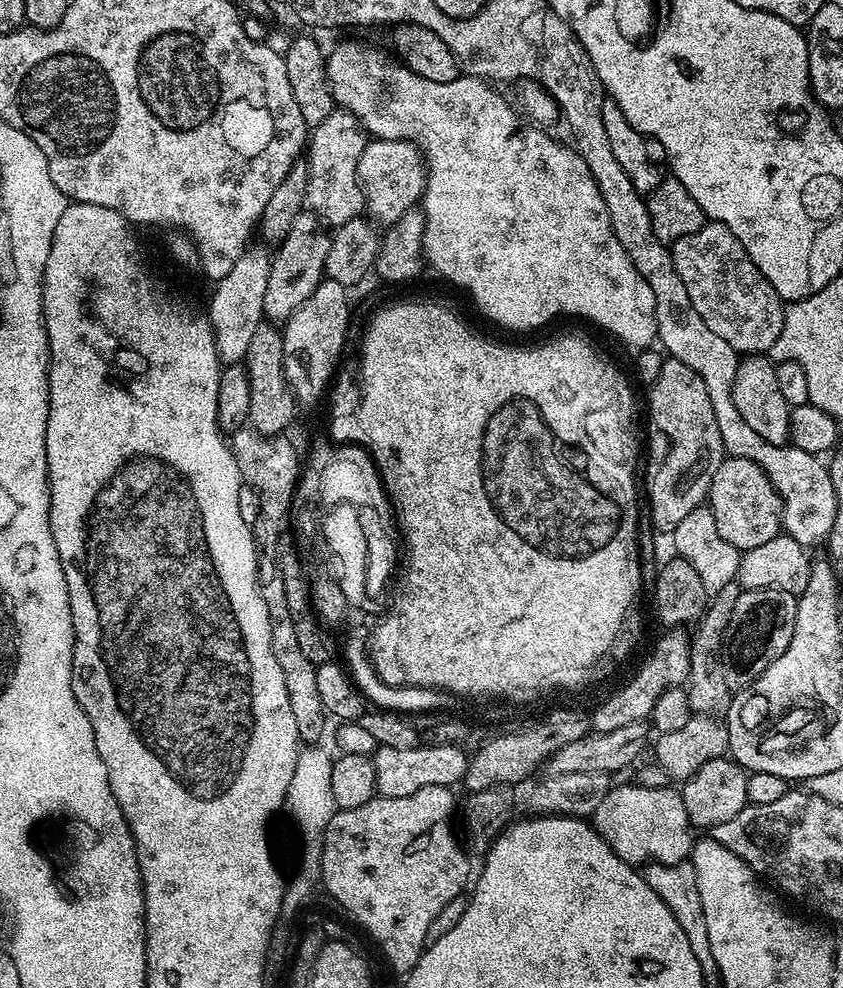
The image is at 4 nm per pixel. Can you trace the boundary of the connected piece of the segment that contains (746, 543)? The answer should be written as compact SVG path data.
M728 456L718 466L706 497L707 507L718 522L718 534L738 549L763 546L770 538L781 535L784 504L770 478L753 460Z

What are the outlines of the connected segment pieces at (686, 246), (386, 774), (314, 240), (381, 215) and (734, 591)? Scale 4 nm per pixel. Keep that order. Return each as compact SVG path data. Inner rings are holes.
M715 222L705 223L702 230L676 241L670 251L674 266L686 286L686 294L690 294L694 310L698 310L702 322L706 322L706 326L710 326L718 338L726 338L726 342L730 342L730 346L740 354L764 354L772 349L778 334L782 334L785 301L781 300L774 286L770 286L770 282L727 226Z
M422 742L416 748L398 750L398 746L379 745L371 753L376 779L376 791L386 798L402 798L422 790L422 786L456 786L468 773L469 754L463 747L455 744Z
M303 210L294 218L289 233L278 244L276 254L271 257L269 278L266 279L263 319L277 326L283 325L314 294L314 290L325 279L326 254L330 254L332 236L324 233L322 220L315 212Z
M372 138L367 141L358 158L357 178L364 193L367 219L377 225L382 224L380 226L389 226L398 222L402 214L417 207L424 194L426 165L420 149L413 141Z
M736 582L722 586L722 590L718 590L705 607L704 615L698 624L700 629L697 630L696 636L694 632L691 637L692 656L686 681L686 691L691 711L697 716L724 718L728 715L734 690L730 686L726 686L726 670L722 670L722 646L724 645L724 635L732 607L734 602L738 602L741 591L739 583Z

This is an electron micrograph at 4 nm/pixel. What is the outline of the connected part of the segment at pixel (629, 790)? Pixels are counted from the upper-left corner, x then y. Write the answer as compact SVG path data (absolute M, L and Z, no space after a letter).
M629 782L621 788L612 788L600 796L600 804L591 813L590 820L614 854L633 866L644 866L649 862L678 864L689 859L692 851L694 825L686 814L683 795L672 786L647 789L646 786Z

